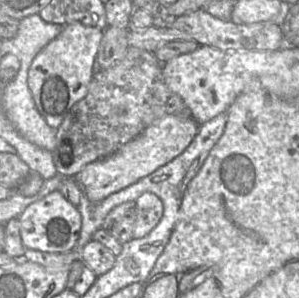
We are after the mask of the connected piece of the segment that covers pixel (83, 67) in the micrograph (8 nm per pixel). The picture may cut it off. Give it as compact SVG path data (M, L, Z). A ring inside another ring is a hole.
M68 24L31 63L28 87L38 112L50 127L59 127L71 108L87 94L96 71L96 55L103 34L104 30L96 26Z

